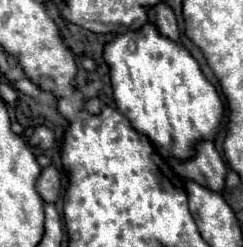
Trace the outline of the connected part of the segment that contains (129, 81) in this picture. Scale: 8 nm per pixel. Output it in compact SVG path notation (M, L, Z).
M147 24L139 32L125 32L109 42L105 46L105 60L111 68L111 86L119 112L127 116L137 132L155 144L161 156L177 156L177 160L185 160L185 156L193 152L197 140L215 140L225 114L223 102L215 86L203 76L197 60L183 46L161 36L155 26Z

